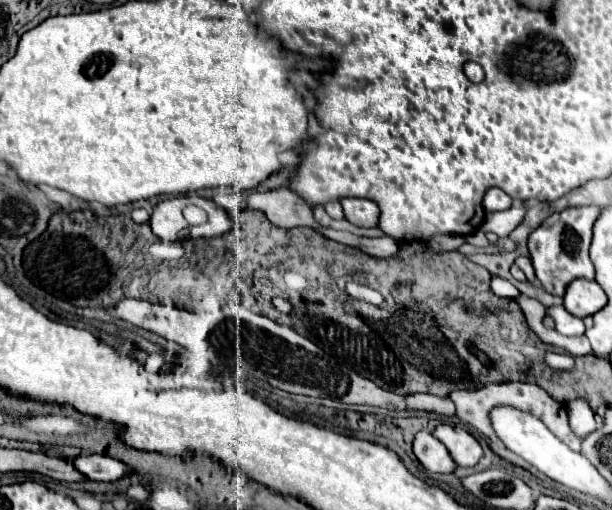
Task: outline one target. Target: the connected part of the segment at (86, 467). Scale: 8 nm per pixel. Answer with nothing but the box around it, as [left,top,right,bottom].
[72,454,132,482]

